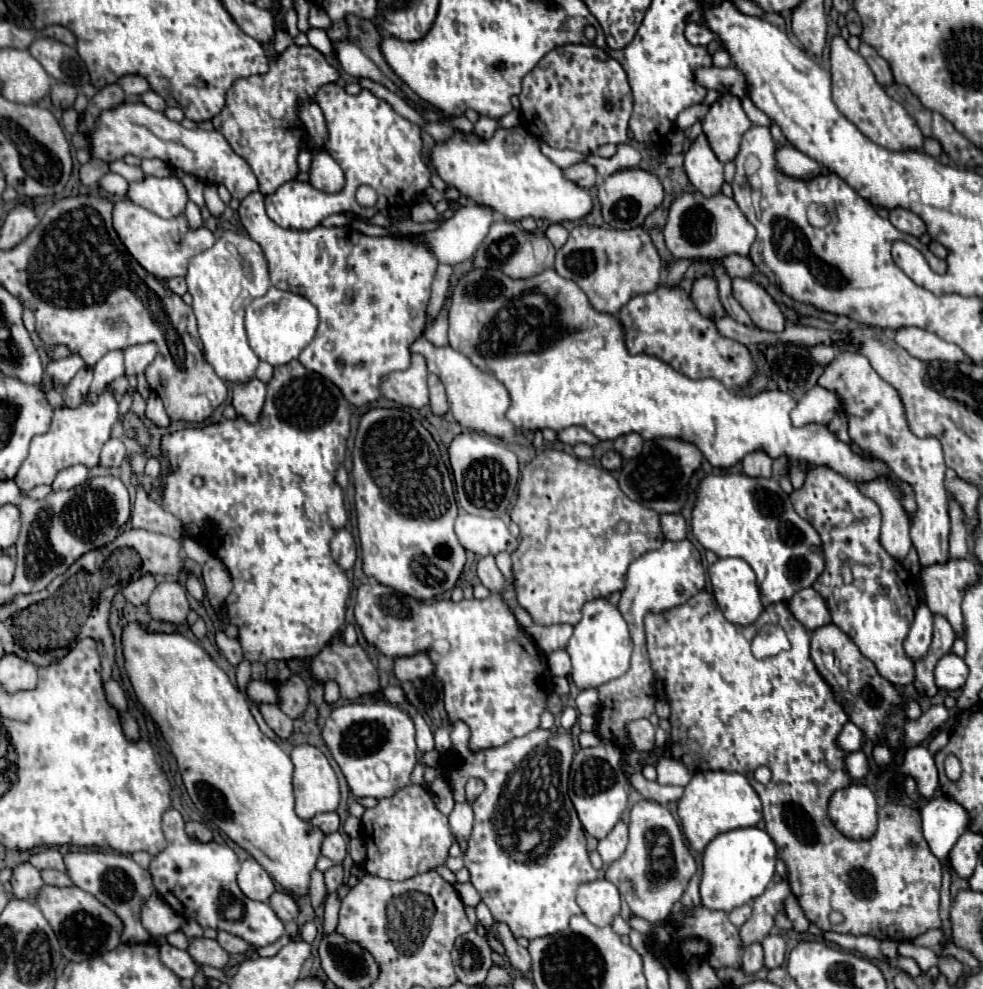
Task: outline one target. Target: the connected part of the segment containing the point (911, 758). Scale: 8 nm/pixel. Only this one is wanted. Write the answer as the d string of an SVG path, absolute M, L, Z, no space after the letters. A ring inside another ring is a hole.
M915 746L907 750L903 764L897 766L887 766L889 772L901 772L907 776L911 776L917 784L917 792L931 800L931 796L935 794L939 782L937 782L937 768L931 766L933 762L933 754L925 746Z

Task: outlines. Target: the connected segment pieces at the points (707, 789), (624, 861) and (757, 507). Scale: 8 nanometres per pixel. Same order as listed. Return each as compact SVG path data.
M697 772L691 782L685 786L681 800L677 802L677 814L681 820L683 834L689 842L689 846L697 852L703 852L705 846L723 832L745 828L745 826L757 826L763 818L761 814L761 800L749 780L743 774L737 772Z
M641 800L629 814L627 850L605 870L605 878L619 888L633 914L649 922L661 922L669 916L673 904L683 896L685 886L697 866L683 842L679 824L667 808L651 800Z
M743 472L705 476L697 488L691 528L703 548L715 552L719 558L743 558L753 568L763 606L787 602L797 590L813 586L823 572L819 534L807 520L797 516L789 494L783 492L775 478L751 478Z

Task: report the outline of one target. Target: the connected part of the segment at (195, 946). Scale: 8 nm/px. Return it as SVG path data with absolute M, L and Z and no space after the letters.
M189 938L187 952L193 956L197 964L223 968L229 960L229 954L217 944L217 940L211 938Z

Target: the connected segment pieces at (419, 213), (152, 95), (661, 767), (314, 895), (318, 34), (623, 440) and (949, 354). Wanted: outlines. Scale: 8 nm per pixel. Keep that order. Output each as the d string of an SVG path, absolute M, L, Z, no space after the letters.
M419 202L411 208L411 218L413 222L431 222L437 218L437 210L429 202Z
M153 90L145 92L145 94L141 96L141 102L143 102L143 104L147 104L149 108L153 108L153 110L165 110L165 108L167 108L165 100L163 100L157 92L153 92Z
M659 758L657 774L657 778L663 778L663 784L681 784L681 778L691 778L691 772L673 758Z
M314 869L309 889L309 898L314 909L318 908L324 902L326 895L327 890L323 873Z
M311 28L311 30L307 32L307 38L309 38L309 44L311 44L313 48L317 48L321 54L325 54L325 56L333 56L333 54L335 54L333 44L329 44L329 36L325 36L323 30Z
M631 432L631 434L625 434L625 436L619 436L615 442L613 442L615 450L623 456L623 458L635 458L641 454L641 448L643 448L643 440L639 434Z
M901 328L895 334L895 342L919 360L961 362L965 358L965 352L957 344L945 342L937 334L923 328Z

